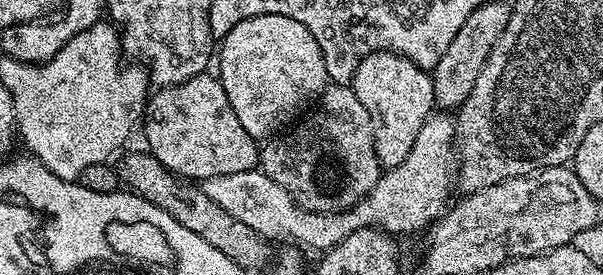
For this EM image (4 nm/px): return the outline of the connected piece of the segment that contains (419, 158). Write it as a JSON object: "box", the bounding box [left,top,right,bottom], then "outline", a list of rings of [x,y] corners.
{"box":[199,114,455,254],"outline":[[[449,114],[430,115],[415,137],[411,154],[407,154],[399,166],[384,169],[374,188],[346,212],[307,210],[299,206],[279,182],[267,178],[267,174],[260,170],[223,174],[200,181],[199,186],[211,202],[223,206],[231,218],[247,222],[247,226],[251,226],[255,234],[264,236],[266,241],[290,240],[293,243],[290,245],[301,250],[314,248],[317,254],[328,252],[348,235],[364,228],[378,228],[390,234],[415,232],[419,228],[425,230],[446,211],[450,203],[449,191],[455,188],[455,120]]]}

